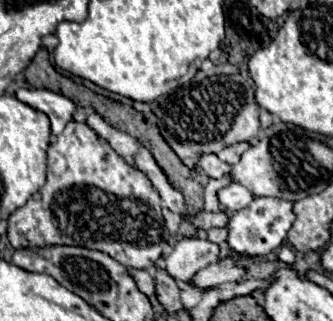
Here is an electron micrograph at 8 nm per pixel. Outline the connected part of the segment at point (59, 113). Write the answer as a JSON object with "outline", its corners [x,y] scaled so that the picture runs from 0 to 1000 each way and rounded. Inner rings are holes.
{"outline":[[[66,274],[48,287],[48,305],[66,312],[72,324],[132,349],[150,380],[156,380],[156,417],[180,417],[204,380],[216,380],[216,355],[228,343],[228,324],[168,287],[150,280],[96,280],[96,274]]]}

